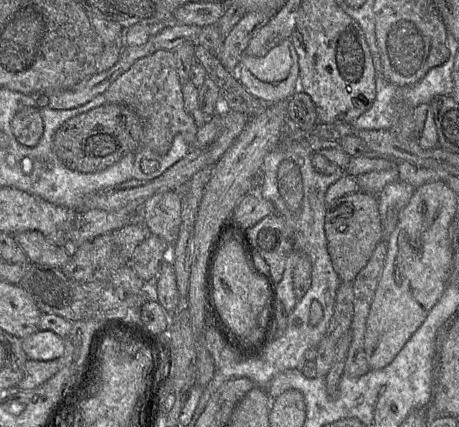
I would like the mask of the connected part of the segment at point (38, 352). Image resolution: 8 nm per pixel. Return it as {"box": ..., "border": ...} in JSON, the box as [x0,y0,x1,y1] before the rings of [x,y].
{"box":[21,331,65,361],"border":[[[41,331],[21,339],[22,348],[30,360],[49,361],[59,359],[65,349],[64,339],[51,331]]]}

